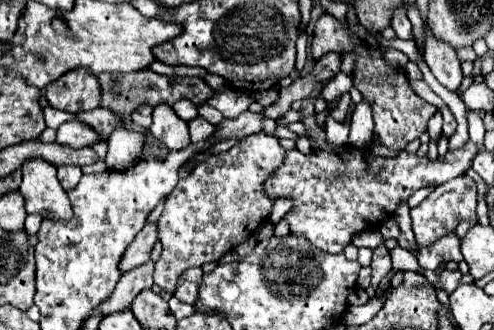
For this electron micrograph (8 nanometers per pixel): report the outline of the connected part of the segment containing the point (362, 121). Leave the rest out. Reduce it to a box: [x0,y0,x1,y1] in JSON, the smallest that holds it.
[349,102,373,148]

